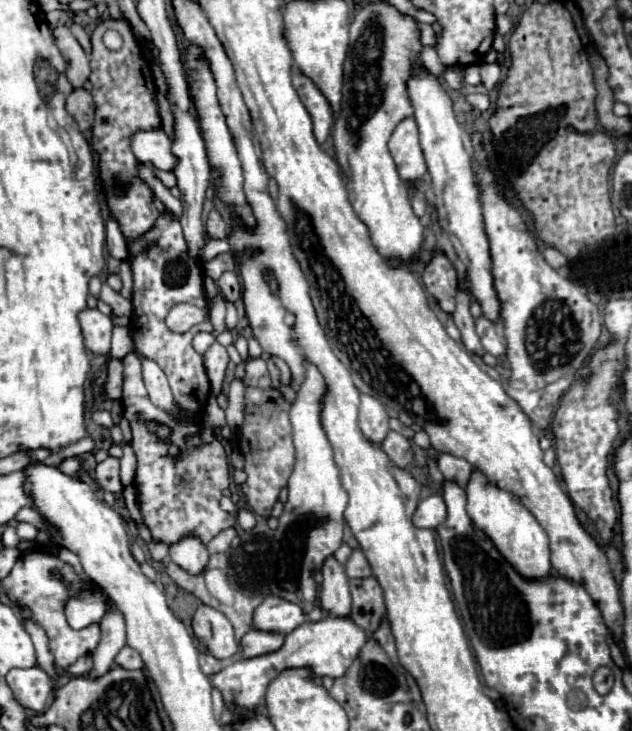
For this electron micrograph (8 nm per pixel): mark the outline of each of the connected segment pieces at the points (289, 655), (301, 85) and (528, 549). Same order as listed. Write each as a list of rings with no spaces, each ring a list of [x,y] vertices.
[[[326,616],[318,622],[304,622],[296,630],[284,636],[284,648],[256,656],[246,660],[234,660],[228,664],[222,672],[212,676],[212,686],[216,686],[228,702],[232,702],[236,708],[242,710],[256,710],[266,694],[268,684],[284,670],[288,668],[310,668],[314,676],[330,676],[340,678],[348,670],[348,666],[356,660],[360,654],[360,648],[366,644],[368,636],[364,628],[360,628],[352,618],[348,616]]]
[[[294,70],[292,72],[292,84],[304,104],[304,108],[308,110],[312,124],[314,124],[314,136],[318,144],[324,144],[326,138],[330,136],[330,128],[334,124],[334,116],[330,110],[328,100],[324,98],[324,94],[314,86],[314,82],[310,78],[306,78],[302,72]]]
[[[472,470],[466,494],[468,516],[472,518],[476,528],[480,528],[494,542],[498,552],[512,564],[512,568],[516,568],[516,572],[520,572],[520,576],[528,576],[528,580],[544,580],[544,576],[552,574],[548,536],[512,492],[492,486],[480,470]]]

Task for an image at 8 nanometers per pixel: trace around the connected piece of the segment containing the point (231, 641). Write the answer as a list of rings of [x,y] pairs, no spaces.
[[[204,604],[198,606],[192,618],[192,632],[196,640],[206,648],[206,652],[220,660],[234,658],[240,652],[240,646],[234,638],[232,624],[222,612],[210,606],[204,606]]]

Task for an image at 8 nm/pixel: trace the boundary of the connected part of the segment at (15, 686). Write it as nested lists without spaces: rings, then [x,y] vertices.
[[[38,666],[32,668],[14,668],[6,676],[8,686],[12,688],[16,700],[34,712],[44,712],[46,704],[52,698],[52,684],[44,670]]]

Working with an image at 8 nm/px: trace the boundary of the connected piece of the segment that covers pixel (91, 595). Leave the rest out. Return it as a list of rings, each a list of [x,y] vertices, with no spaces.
[[[84,588],[66,604],[66,620],[72,628],[80,630],[92,622],[100,622],[108,610],[108,596]]]

